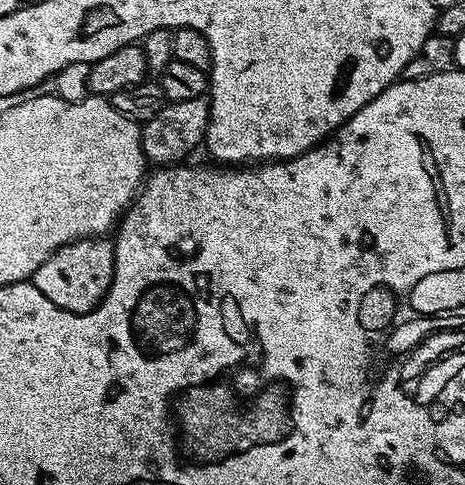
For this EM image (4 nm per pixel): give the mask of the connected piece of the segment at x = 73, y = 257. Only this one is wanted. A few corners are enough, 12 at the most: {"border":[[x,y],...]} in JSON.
{"border":[[78,239],[30,281],[46,300],[82,315],[105,299],[113,242]]}

